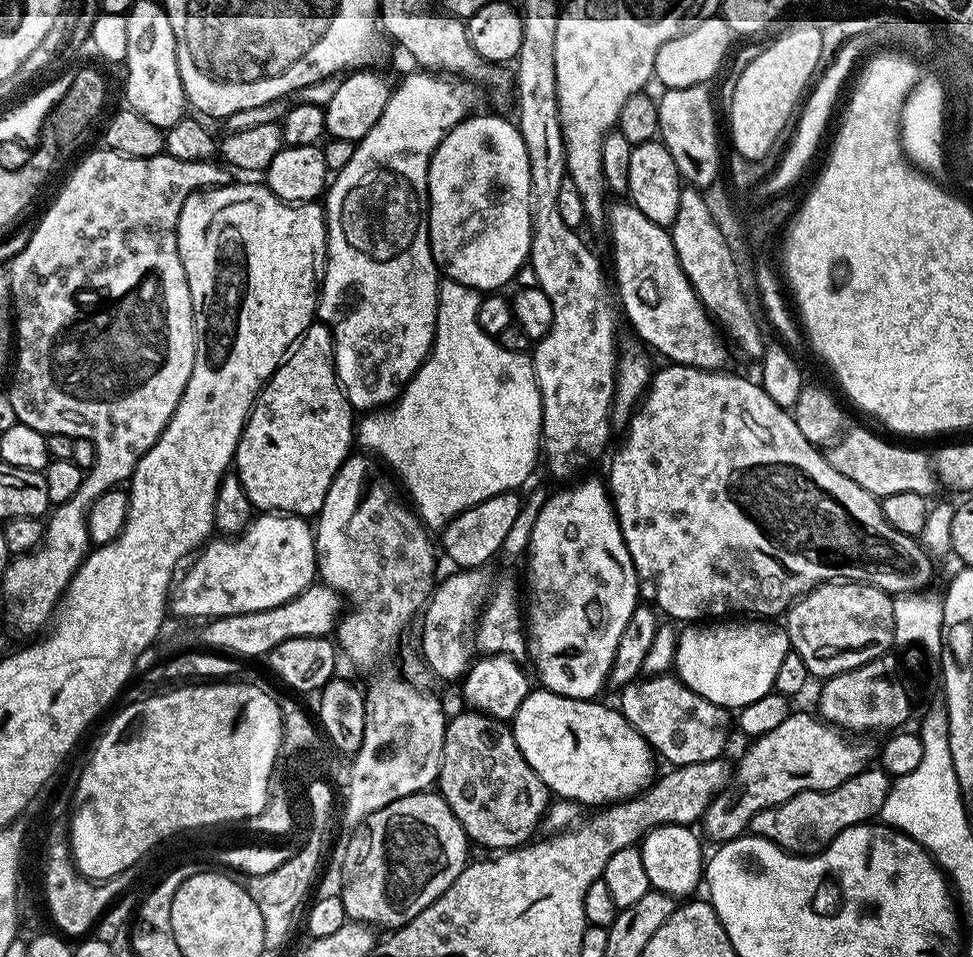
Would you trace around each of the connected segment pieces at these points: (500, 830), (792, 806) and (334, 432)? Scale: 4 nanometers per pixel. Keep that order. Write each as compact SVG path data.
M463 711L453 720L451 717L444 726L438 791L456 815L473 845L481 844L484 848L496 848L492 850L507 850L527 845L537 835L536 827L541 827L544 814L548 810L549 790L540 781L538 774L534 774L522 750L518 750L512 729L505 721L495 720L493 716L487 716L484 712Z
M839 784L834 788L834 796L832 788L825 792L794 794L786 802L758 810L758 814L750 818L747 831L753 836L761 836L774 842L787 852L792 853L792 844L798 844L794 840L800 840L802 836L806 836L806 840L820 840L822 850L839 832L855 826L852 820L852 798L850 798L852 792L842 792L842 790L844 787Z
M313 322L261 388L236 447L234 472L240 477L253 509L264 514L291 514L305 518L320 513L338 470L354 448L358 420L352 415L352 403L336 376L332 332L327 324Z

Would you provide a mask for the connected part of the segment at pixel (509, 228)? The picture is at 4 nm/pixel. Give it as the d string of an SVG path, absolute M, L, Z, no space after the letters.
M473 114L463 120L454 130L442 138L442 142L434 150L432 161L428 167L428 241L432 247L432 257L436 259L437 269L447 279L462 282L462 286L470 286L481 294L492 294L503 284L508 284L520 272L520 267L529 263L531 254L532 218L530 208L530 158L526 158L526 142L522 142L520 129L511 119L503 120L500 116L480 116Z

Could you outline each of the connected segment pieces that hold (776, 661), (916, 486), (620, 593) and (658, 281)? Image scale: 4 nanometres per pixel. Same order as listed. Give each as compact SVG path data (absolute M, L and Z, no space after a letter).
M744 618L741 624L736 620L692 622L681 627L674 665L675 675L694 694L729 710L744 708L771 693L776 687L778 666L790 650L787 631L771 619Z
M850 428L826 452L830 466L834 466L838 474L846 474L850 482L858 482L862 490L877 498L903 492L935 497L938 481L929 453L919 452L916 448L903 448L900 444L891 444L890 441L875 436L868 428Z
M582 479L569 483L564 486L569 488L553 496L551 493L534 522L526 553L526 639L530 661L547 691L575 700L590 700L599 697L599 692L608 684L608 671L614 662L614 650L618 650L618 638L622 638L622 629L630 622L630 614L638 603L638 581L605 481Z
M625 202L625 204L613 203L609 207L606 232L607 235L612 235L612 264L616 267L616 286L614 282L614 288L616 292L620 291L618 304L622 312L622 307L624 307L624 312L628 315L633 330L641 336L639 339L645 345L648 343L654 351L661 352L666 358L665 361L685 364L691 368L723 369L729 345L715 319L690 286L690 282L678 262L678 254L674 250L671 231L663 228L661 224L650 222L650 218L646 218L646 214L642 214L642 210L638 210L635 204Z

